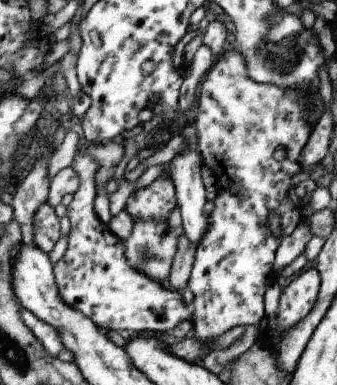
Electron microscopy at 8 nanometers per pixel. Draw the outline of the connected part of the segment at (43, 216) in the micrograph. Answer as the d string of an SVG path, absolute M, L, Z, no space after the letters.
M47 202L33 216L33 238L43 252L50 253L55 243L59 242L59 221L55 209Z

